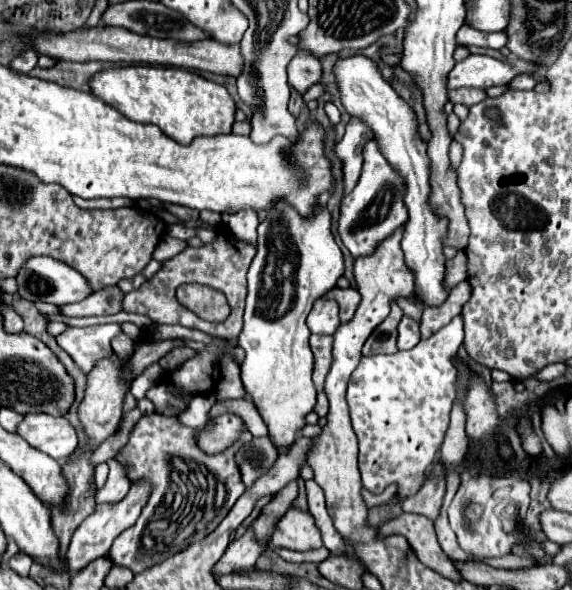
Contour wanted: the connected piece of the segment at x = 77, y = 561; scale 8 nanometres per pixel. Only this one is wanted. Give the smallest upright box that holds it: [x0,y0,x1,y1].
[66,481,152,571]

